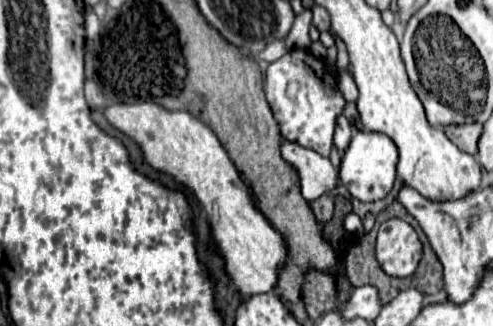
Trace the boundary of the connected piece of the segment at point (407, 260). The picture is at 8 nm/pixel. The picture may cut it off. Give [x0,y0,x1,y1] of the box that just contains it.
[377,218,421,278]

